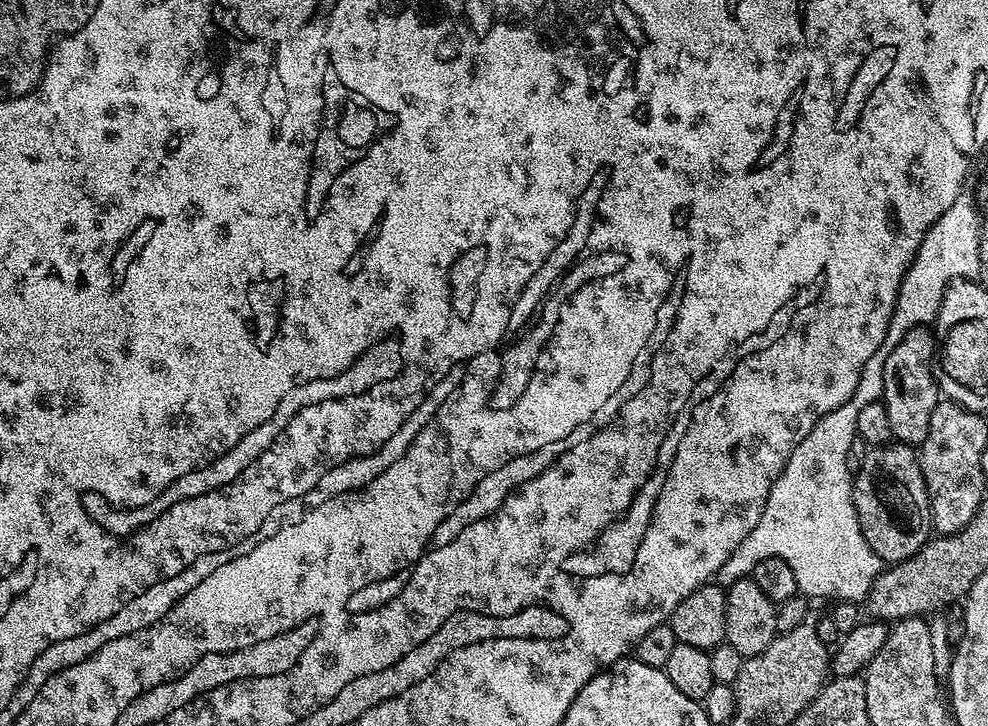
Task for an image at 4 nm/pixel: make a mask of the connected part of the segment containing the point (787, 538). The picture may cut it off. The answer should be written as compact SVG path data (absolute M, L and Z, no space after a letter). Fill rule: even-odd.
M883 351L875 352L870 362L866 362L854 394L838 410L830 410L830 414L823 416L814 430L794 446L794 454L790 454L772 484L758 526L722 562L714 577L715 583L733 584L751 577L754 566L762 558L782 558L794 570L797 593L805 598L815 601L829 596L832 602L860 602L867 597L872 583L880 576L882 562L870 550L860 529L852 501L854 476L846 470L846 450L857 439L858 414L862 408L883 397L884 357Z

